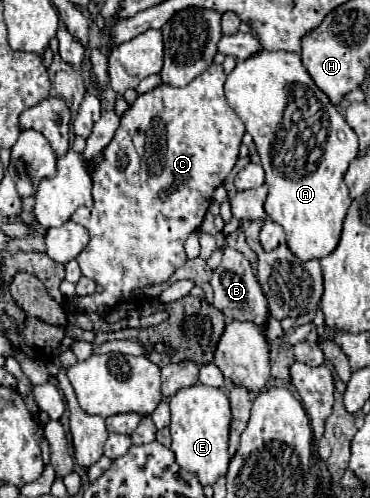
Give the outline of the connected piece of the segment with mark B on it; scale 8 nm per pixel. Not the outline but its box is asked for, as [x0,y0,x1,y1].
[211,247,267,325]

